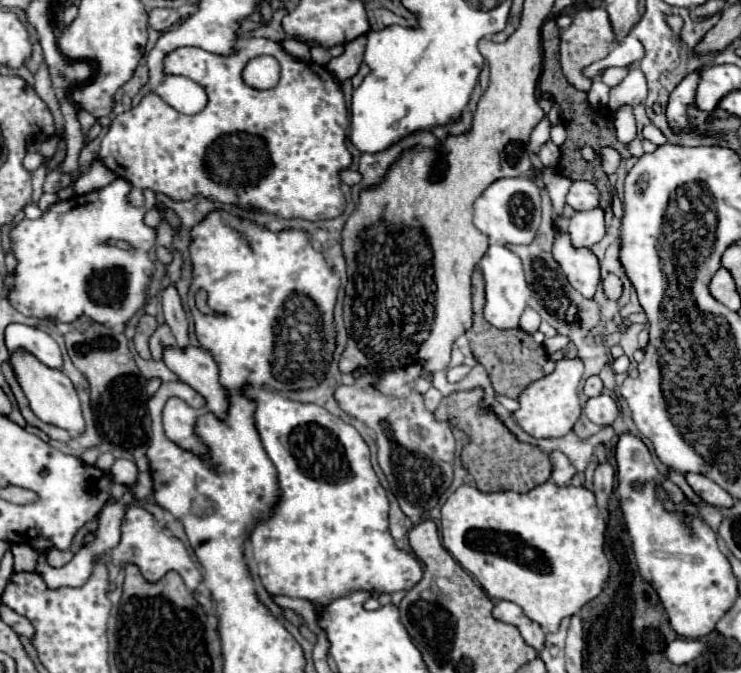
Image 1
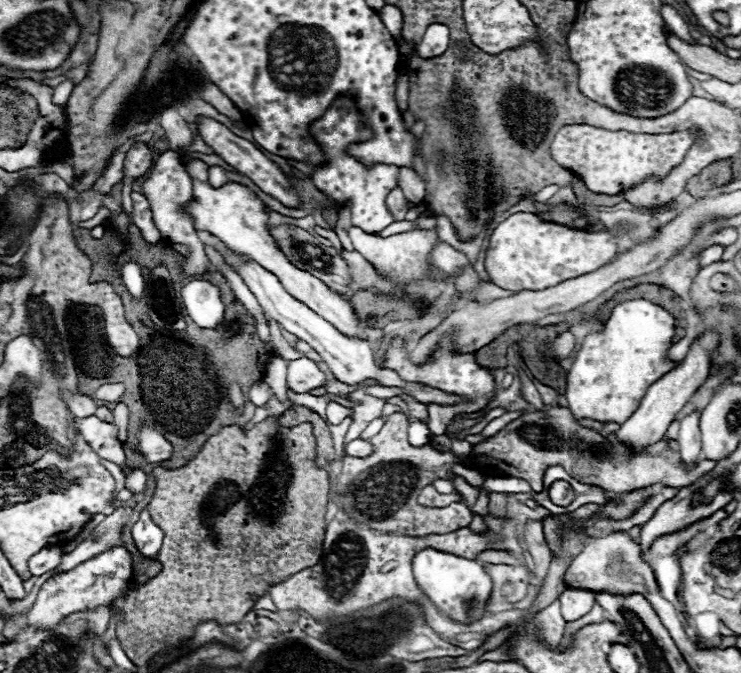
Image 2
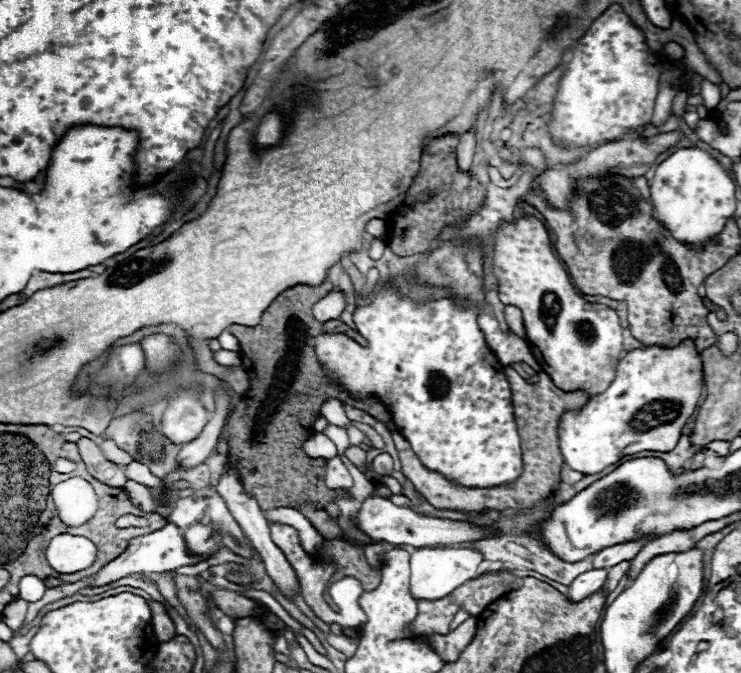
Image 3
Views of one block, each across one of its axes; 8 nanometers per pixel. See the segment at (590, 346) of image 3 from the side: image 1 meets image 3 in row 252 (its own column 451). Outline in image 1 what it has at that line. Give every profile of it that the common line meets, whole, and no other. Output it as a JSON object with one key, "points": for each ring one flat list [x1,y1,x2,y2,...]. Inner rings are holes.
{"points":[[544,482,536,488,532,488,530,492,526,494,518,494,518,492,480,492,476,486,460,486,456,488,450,498,446,500,446,504,442,506,442,546,450,552,450,556,474,578,478,580,478,584,482,586,482,590,492,598,492,600,510,600,514,604,518,604,524,614,534,620,536,624,560,624,562,618,566,616,572,616,572,614,578,614,580,608,590,602,592,598,596,598,602,588,604,588,604,582,608,580,608,572,610,572,610,566,608,566,608,560,604,556,604,550,602,550,602,544,604,544,604,528,606,528,606,518,604,514,598,510,598,504,596,504,596,498,594,498,594,492,580,486,580,488,574,488,574,486,556,486,554,482]]}

